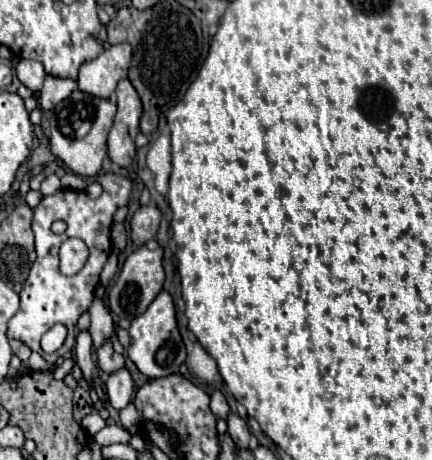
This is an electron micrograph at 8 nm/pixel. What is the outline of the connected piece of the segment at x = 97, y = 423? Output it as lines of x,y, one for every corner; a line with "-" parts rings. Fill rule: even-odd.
97,401
95,403
95,411
91,413
91,415
87,415
87,417
83,417
83,421
81,421
81,427
89,433
89,435
95,435
99,429
103,429
105,427
105,421
97,415
97,409
101,407
101,403

